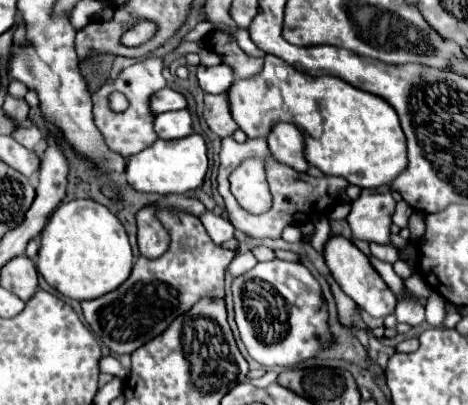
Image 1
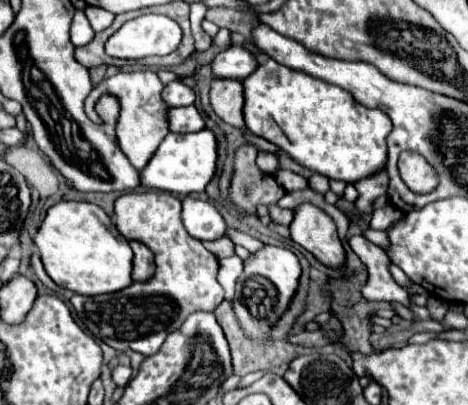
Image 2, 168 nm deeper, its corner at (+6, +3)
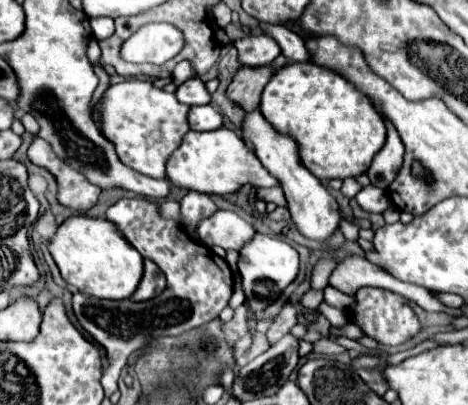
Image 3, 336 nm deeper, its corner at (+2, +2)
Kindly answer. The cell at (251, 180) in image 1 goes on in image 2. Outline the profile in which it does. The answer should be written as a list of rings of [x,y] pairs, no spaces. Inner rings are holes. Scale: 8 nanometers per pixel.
[[[260,152],[256,158],[256,164],[264,172],[276,172],[278,170],[278,156],[270,152]]]

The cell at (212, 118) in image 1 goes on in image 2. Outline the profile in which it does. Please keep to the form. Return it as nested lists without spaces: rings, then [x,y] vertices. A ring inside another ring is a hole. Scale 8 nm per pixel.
[[[216,78],[212,82],[210,90],[210,104],[214,112],[228,124],[242,128],[244,126],[244,116],[242,116],[242,80],[222,80]]]

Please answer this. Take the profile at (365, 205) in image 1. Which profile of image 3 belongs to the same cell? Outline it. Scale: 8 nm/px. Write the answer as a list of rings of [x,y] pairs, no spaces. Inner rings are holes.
[[[386,121],[386,127],[388,127],[386,145],[376,153],[376,157],[368,169],[370,183],[384,191],[392,185],[394,177],[398,175],[398,171],[402,167],[402,155],[404,155],[404,145],[402,145],[396,129],[388,121]]]

